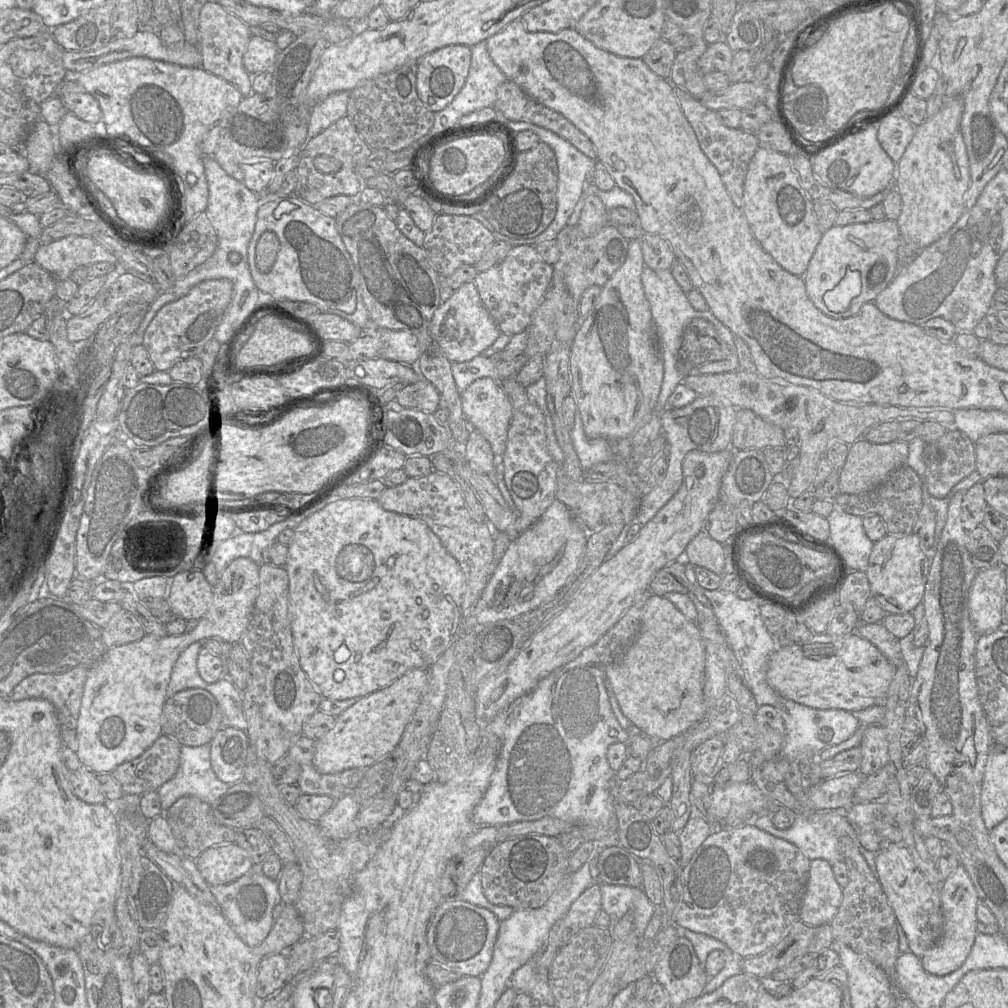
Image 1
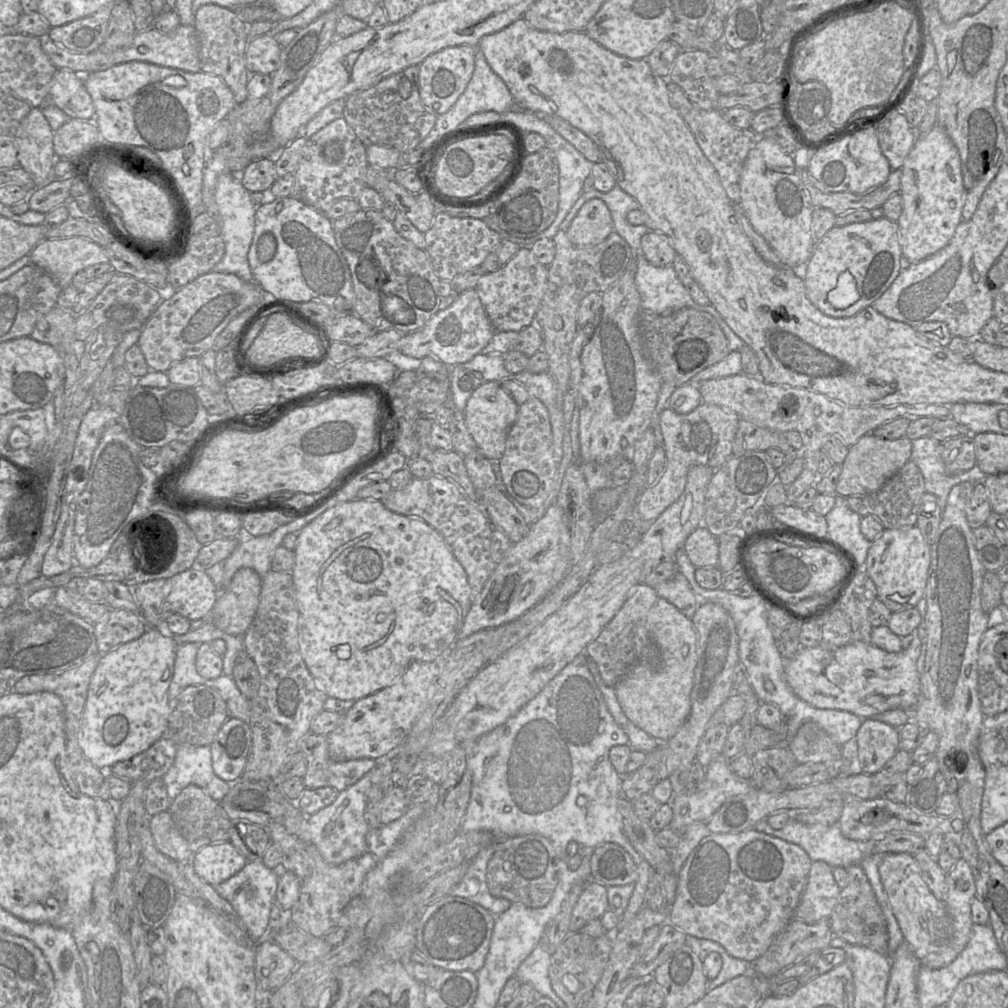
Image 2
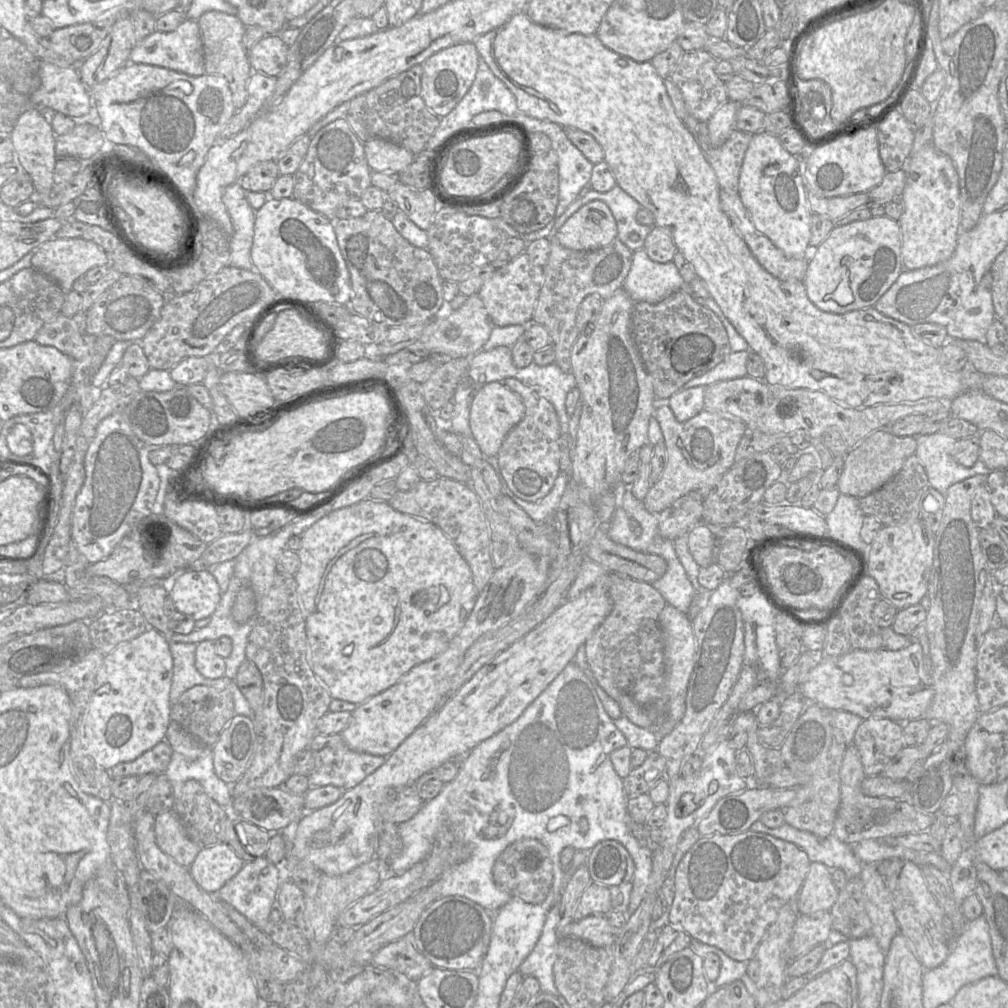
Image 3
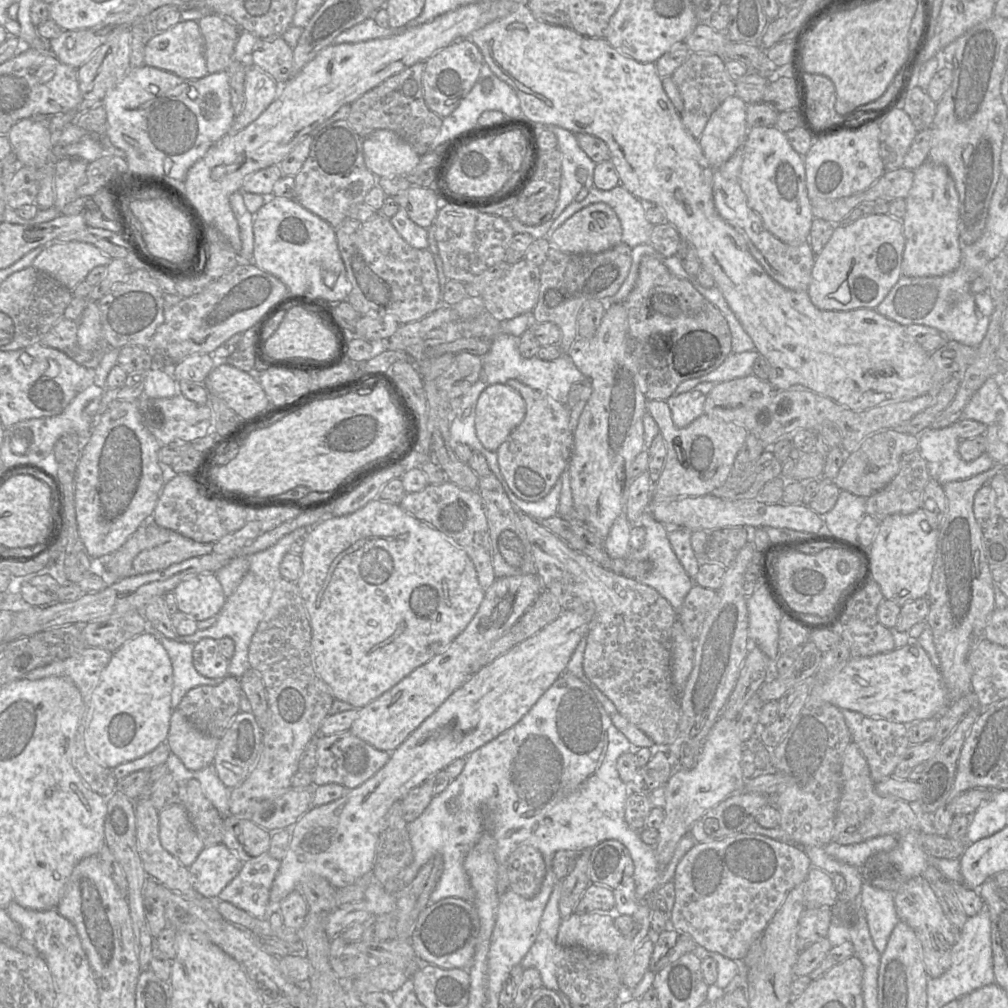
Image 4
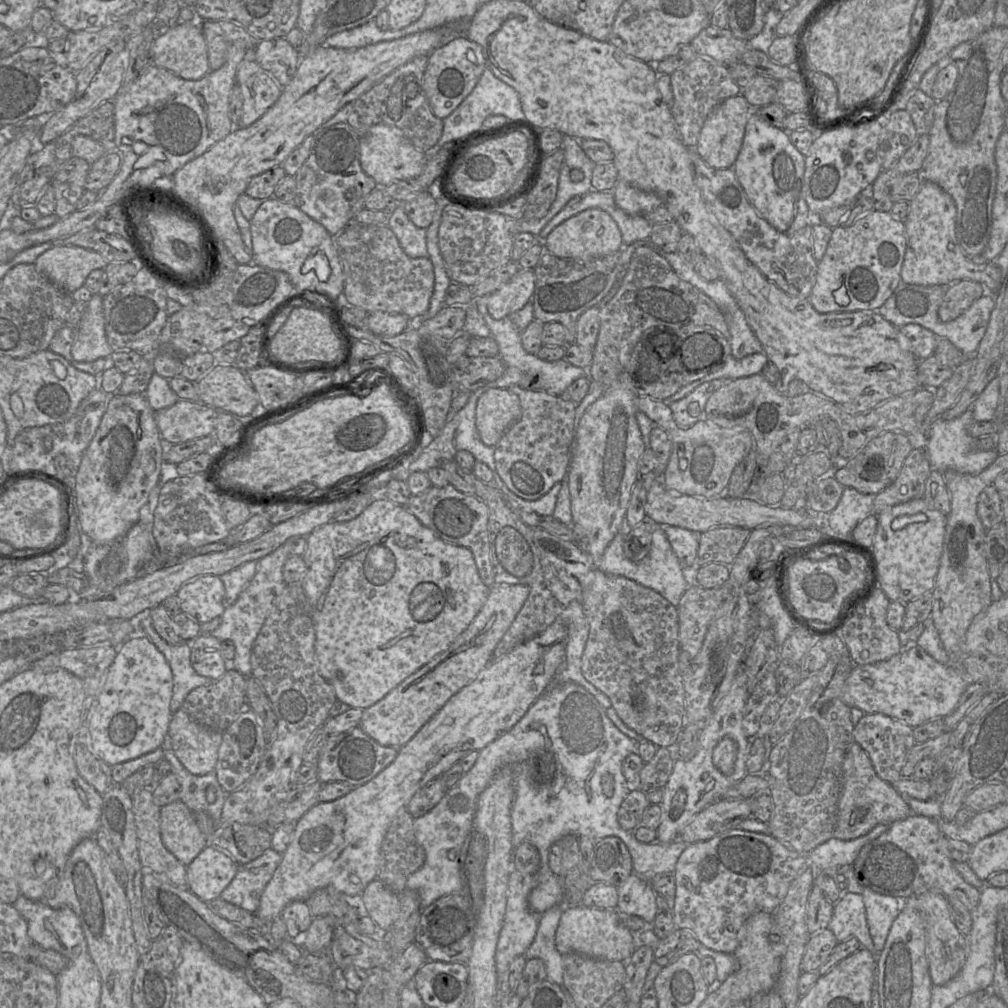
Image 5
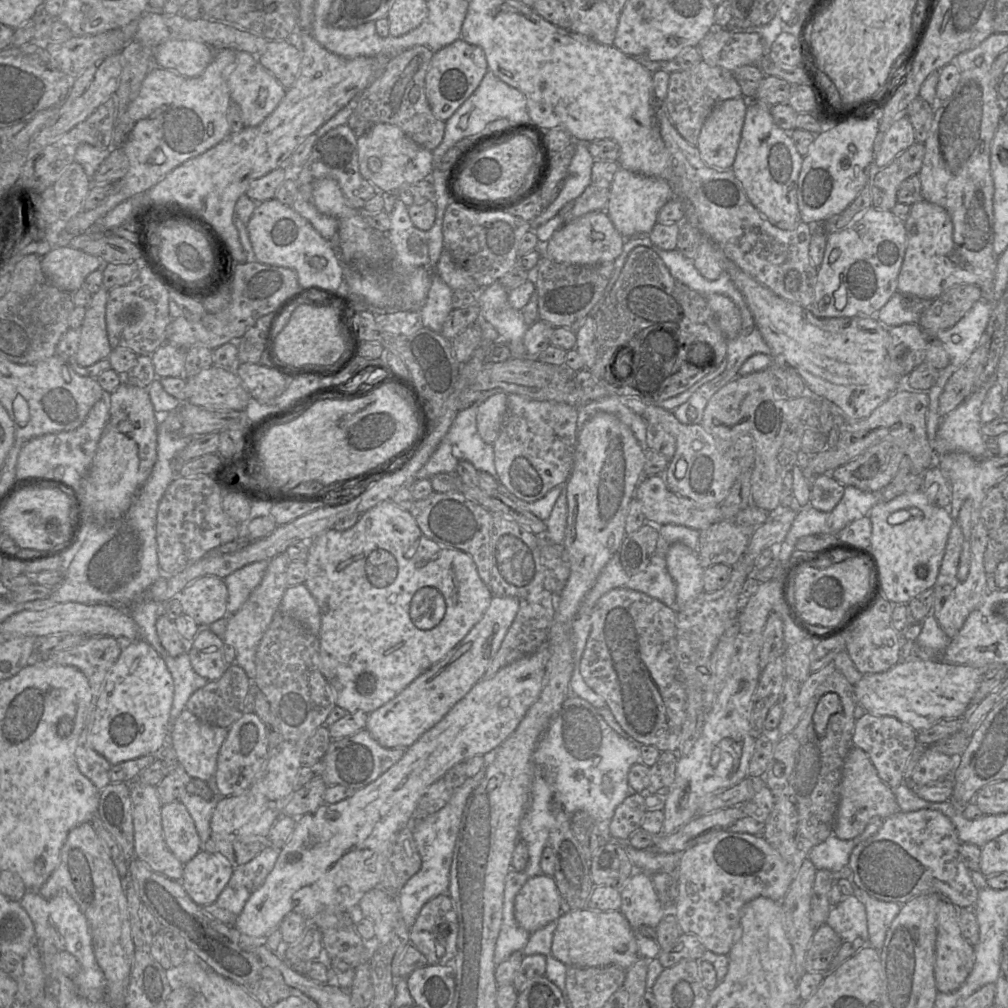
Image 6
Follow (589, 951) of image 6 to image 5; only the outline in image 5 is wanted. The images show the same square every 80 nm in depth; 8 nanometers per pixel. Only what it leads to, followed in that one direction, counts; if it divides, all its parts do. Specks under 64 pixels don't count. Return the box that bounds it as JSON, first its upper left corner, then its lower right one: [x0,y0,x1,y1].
[555,905,635,962]

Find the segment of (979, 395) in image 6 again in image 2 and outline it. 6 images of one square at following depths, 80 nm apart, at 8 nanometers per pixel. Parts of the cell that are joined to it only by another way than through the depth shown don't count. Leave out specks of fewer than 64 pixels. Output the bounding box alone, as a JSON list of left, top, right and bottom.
[910,436,987,513]

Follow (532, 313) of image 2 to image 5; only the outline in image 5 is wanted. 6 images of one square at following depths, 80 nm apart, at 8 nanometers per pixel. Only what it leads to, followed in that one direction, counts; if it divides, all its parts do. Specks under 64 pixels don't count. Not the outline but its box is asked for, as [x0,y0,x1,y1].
[488,269,535,320]

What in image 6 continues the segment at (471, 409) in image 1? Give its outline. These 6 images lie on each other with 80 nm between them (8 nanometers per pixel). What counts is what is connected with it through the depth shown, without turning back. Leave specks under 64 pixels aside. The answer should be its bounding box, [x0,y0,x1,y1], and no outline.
[476,392,507,444]

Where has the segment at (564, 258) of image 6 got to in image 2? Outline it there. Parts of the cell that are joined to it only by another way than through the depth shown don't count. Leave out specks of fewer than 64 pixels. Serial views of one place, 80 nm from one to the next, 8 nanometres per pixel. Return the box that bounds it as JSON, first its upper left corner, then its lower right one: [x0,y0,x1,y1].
[566,198,614,247]

